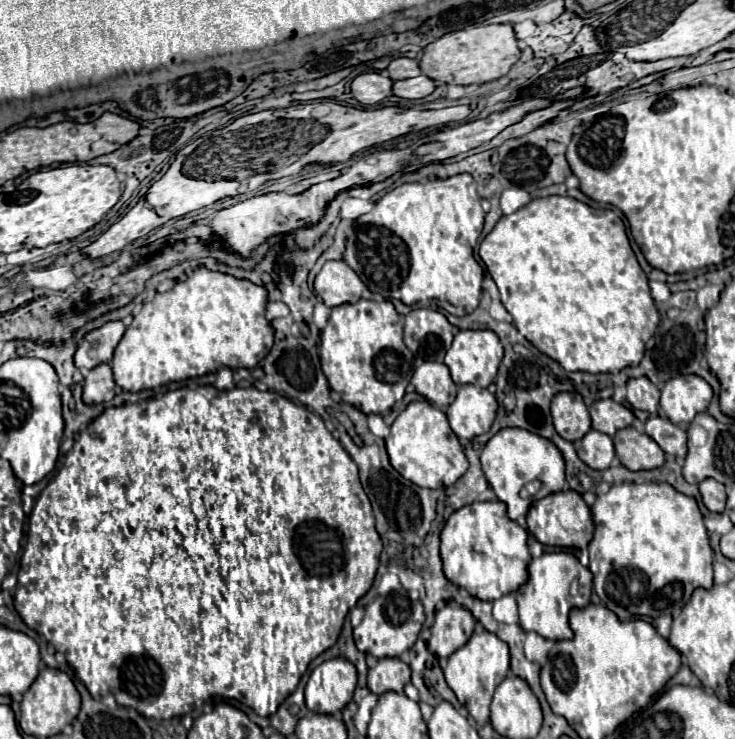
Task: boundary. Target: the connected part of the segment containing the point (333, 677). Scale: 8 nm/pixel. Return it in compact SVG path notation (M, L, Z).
M335 657L313 669L307 687L305 703L313 713L339 713L351 699L357 685L357 669L351 661Z

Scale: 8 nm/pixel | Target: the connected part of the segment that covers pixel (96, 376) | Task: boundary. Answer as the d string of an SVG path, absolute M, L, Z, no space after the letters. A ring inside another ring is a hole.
M101 363L101 365L93 367L85 375L83 401L87 405L107 403L107 401L111 401L115 397L115 393L117 393L117 385L113 381L113 373L111 373L111 365L109 363Z

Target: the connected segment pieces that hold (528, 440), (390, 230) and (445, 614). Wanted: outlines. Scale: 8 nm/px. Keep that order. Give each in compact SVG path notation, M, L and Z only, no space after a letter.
M499 429L481 451L481 467L495 495L507 505L511 519L525 515L531 501L557 493L565 485L565 459L557 445L545 437L529 433L527 429Z
M469 173L427 183L403 183L383 195L369 213L355 219L343 259L371 293L383 295L385 299L401 299L410 306L433 304L437 299L441 308L462 317L471 313L481 299L483 269L475 261L473 247L481 235L483 217L485 211L481 207L481 197L477 195L475 179Z
M443 607L435 615L431 637L427 641L429 651L439 657L449 657L453 651L463 647L473 635L475 617L465 607Z

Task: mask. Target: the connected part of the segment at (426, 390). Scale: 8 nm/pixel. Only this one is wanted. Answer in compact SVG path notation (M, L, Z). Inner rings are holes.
M437 361L421 363L415 369L411 383L415 391L421 393L433 405L451 405L455 401L457 385L453 383L445 363L437 363Z

